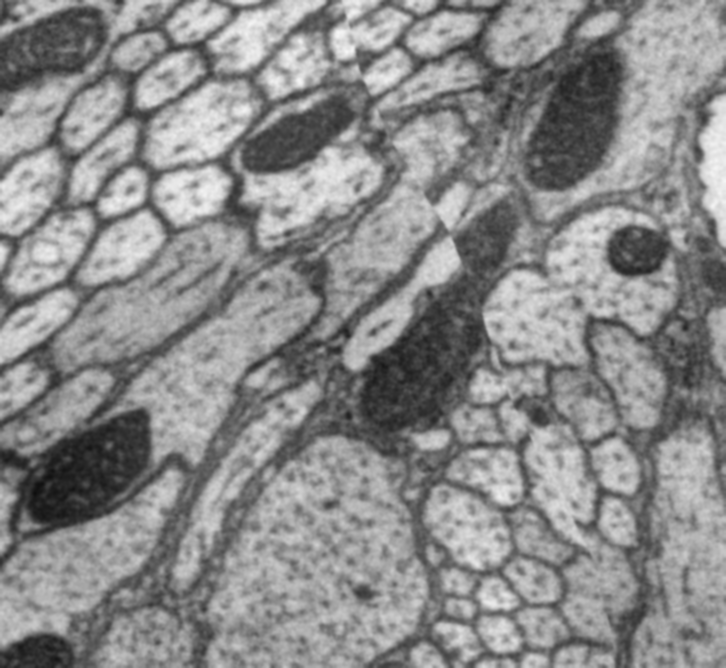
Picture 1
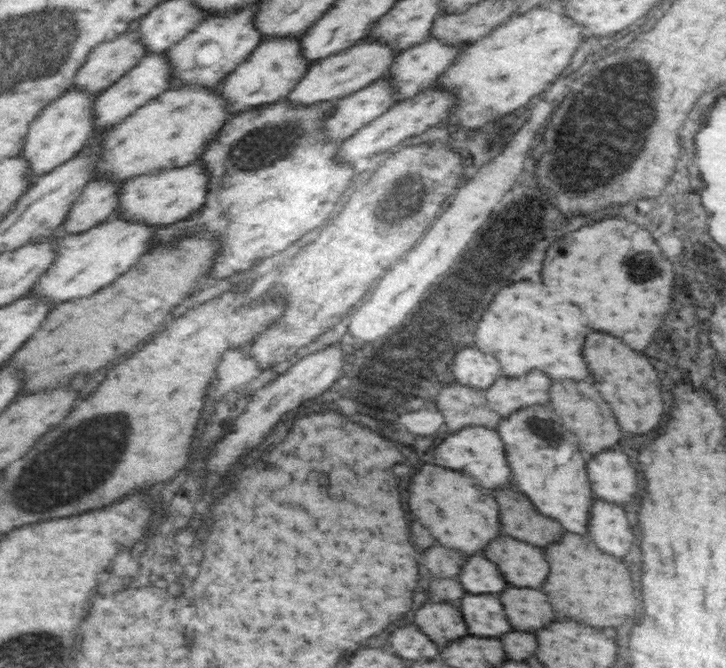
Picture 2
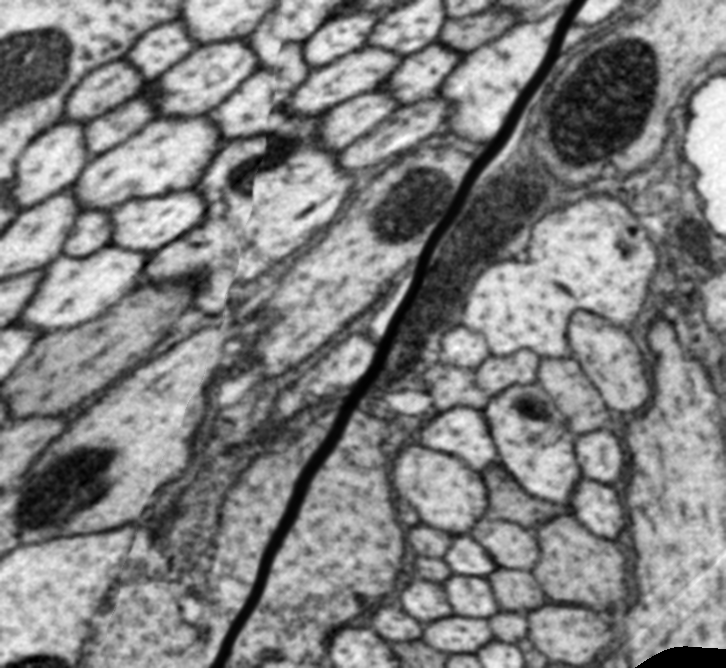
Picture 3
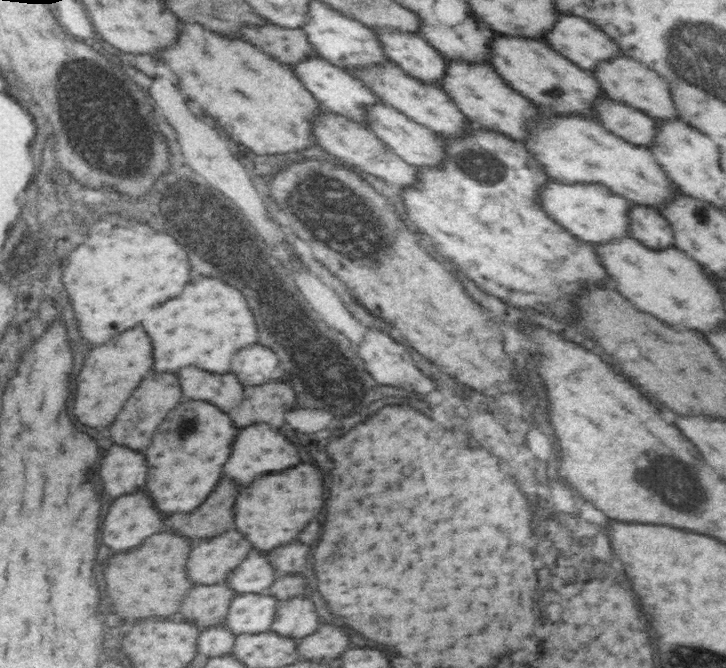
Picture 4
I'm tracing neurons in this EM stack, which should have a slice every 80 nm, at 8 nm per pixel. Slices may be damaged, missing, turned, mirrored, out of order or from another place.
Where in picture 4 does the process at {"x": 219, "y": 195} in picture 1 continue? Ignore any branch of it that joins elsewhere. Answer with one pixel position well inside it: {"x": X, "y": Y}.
{"x": 592, "y": 213}

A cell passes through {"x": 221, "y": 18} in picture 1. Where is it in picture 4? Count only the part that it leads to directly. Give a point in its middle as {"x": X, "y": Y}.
{"x": 576, "y": 39}

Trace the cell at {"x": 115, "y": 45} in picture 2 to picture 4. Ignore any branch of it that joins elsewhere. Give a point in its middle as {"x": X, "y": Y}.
{"x": 622, "y": 78}

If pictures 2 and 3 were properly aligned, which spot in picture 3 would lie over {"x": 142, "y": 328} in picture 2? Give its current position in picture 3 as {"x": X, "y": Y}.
{"x": 147, "y": 344}

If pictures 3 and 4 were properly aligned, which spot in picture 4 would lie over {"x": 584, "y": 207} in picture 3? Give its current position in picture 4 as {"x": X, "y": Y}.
{"x": 129, "y": 227}

